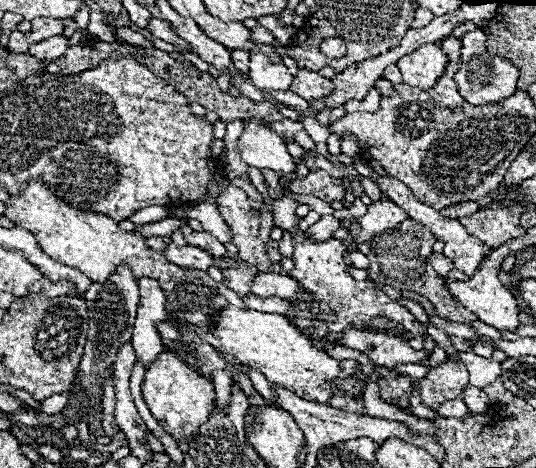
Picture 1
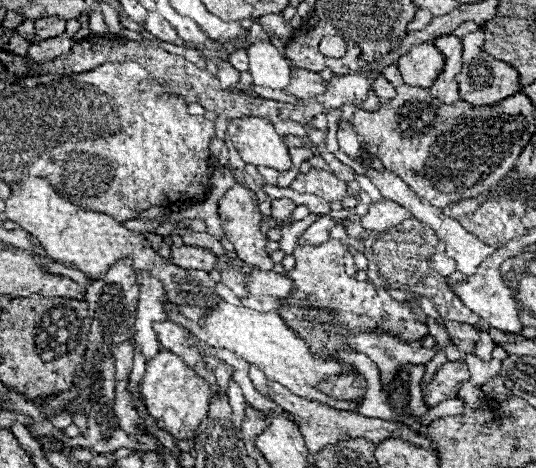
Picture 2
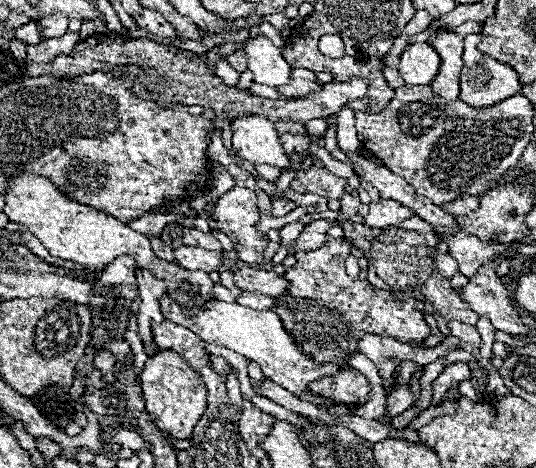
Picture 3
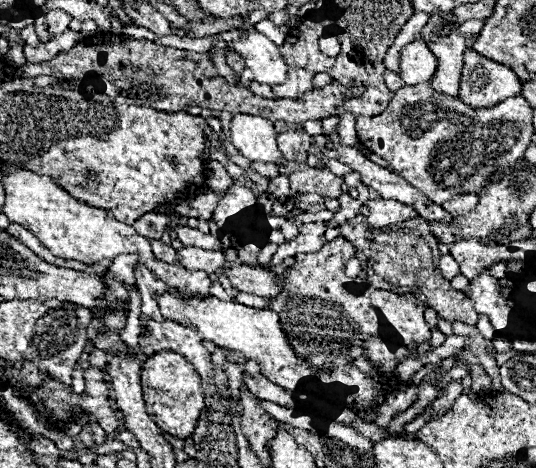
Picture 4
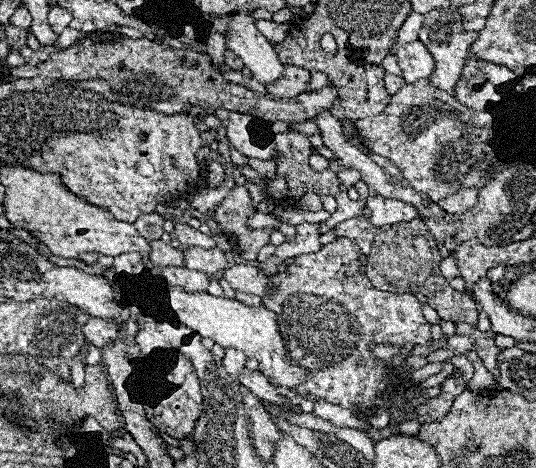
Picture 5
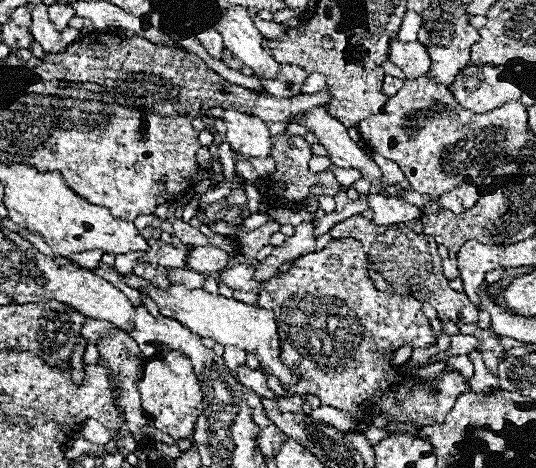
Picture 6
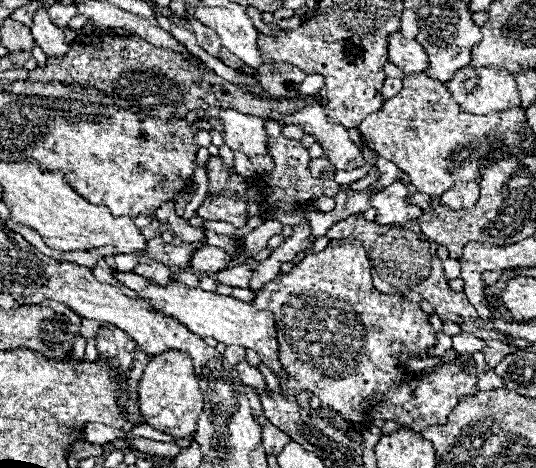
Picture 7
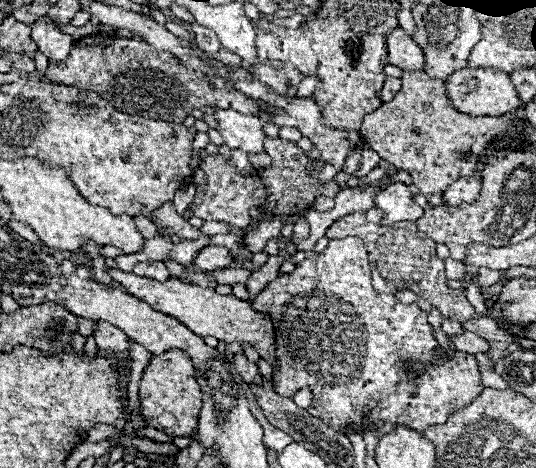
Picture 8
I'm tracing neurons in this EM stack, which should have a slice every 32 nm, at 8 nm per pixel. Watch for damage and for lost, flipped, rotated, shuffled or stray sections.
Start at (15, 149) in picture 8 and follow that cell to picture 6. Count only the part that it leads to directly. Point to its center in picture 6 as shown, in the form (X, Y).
(129, 161)

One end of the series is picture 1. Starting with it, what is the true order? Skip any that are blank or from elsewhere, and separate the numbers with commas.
1, 2, 3, 4, 5, 6, 7, 8

